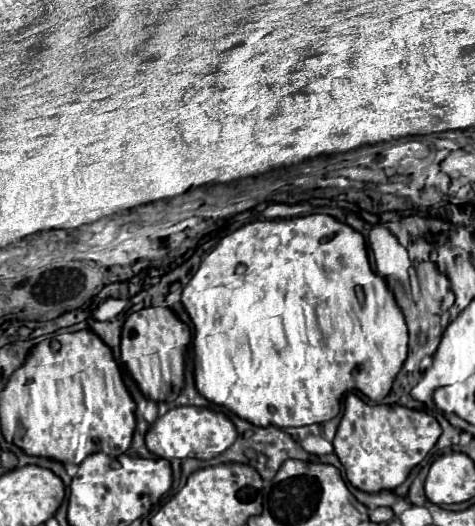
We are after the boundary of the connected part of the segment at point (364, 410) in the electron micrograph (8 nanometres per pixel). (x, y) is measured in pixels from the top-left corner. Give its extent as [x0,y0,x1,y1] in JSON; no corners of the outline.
[333,393,441,493]

